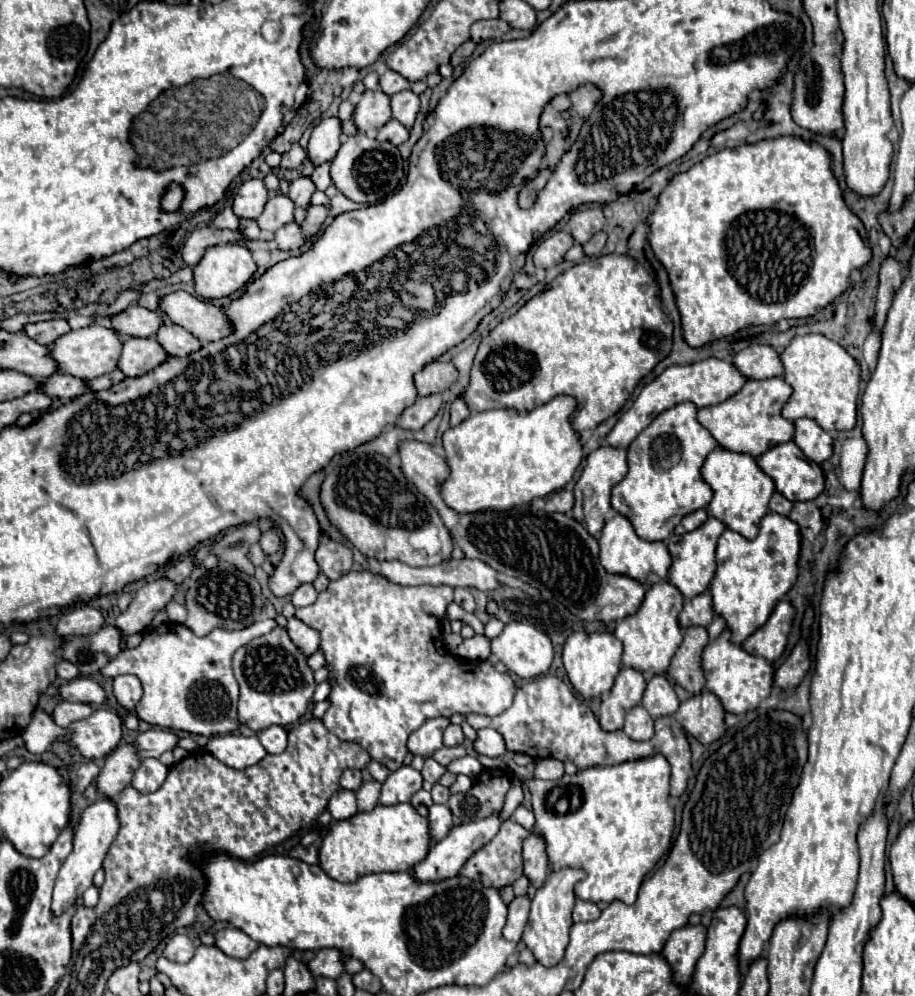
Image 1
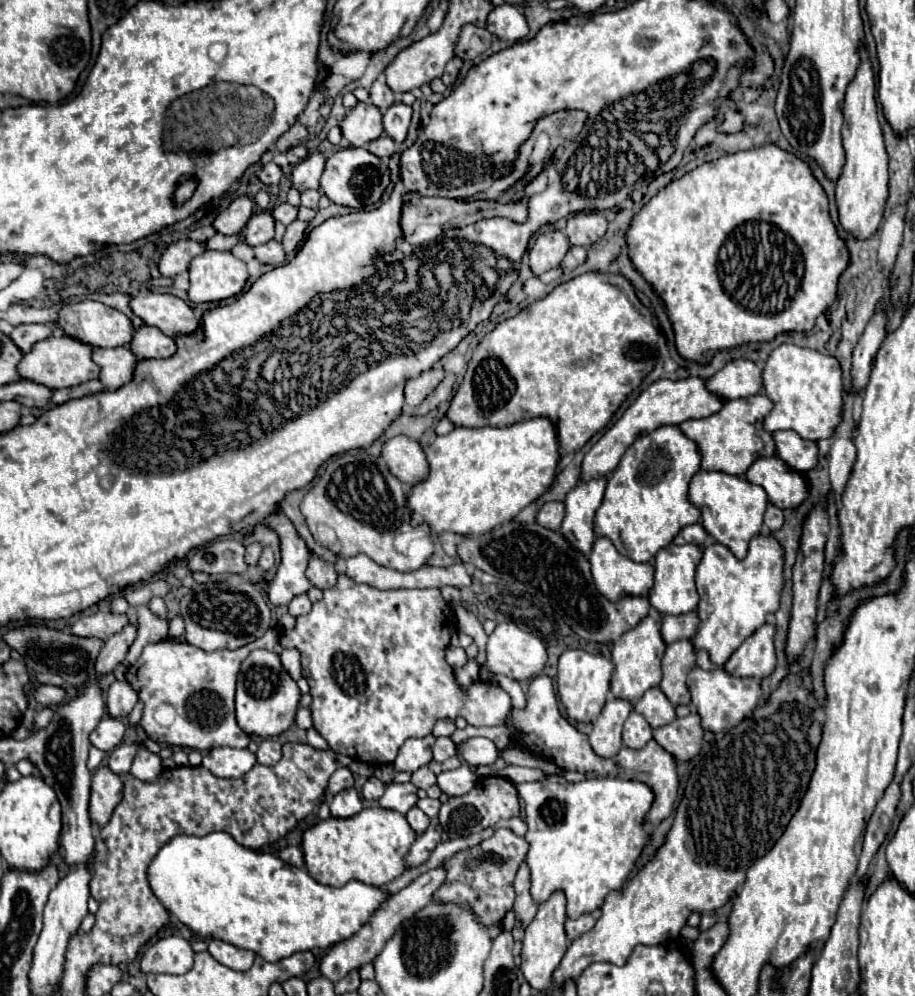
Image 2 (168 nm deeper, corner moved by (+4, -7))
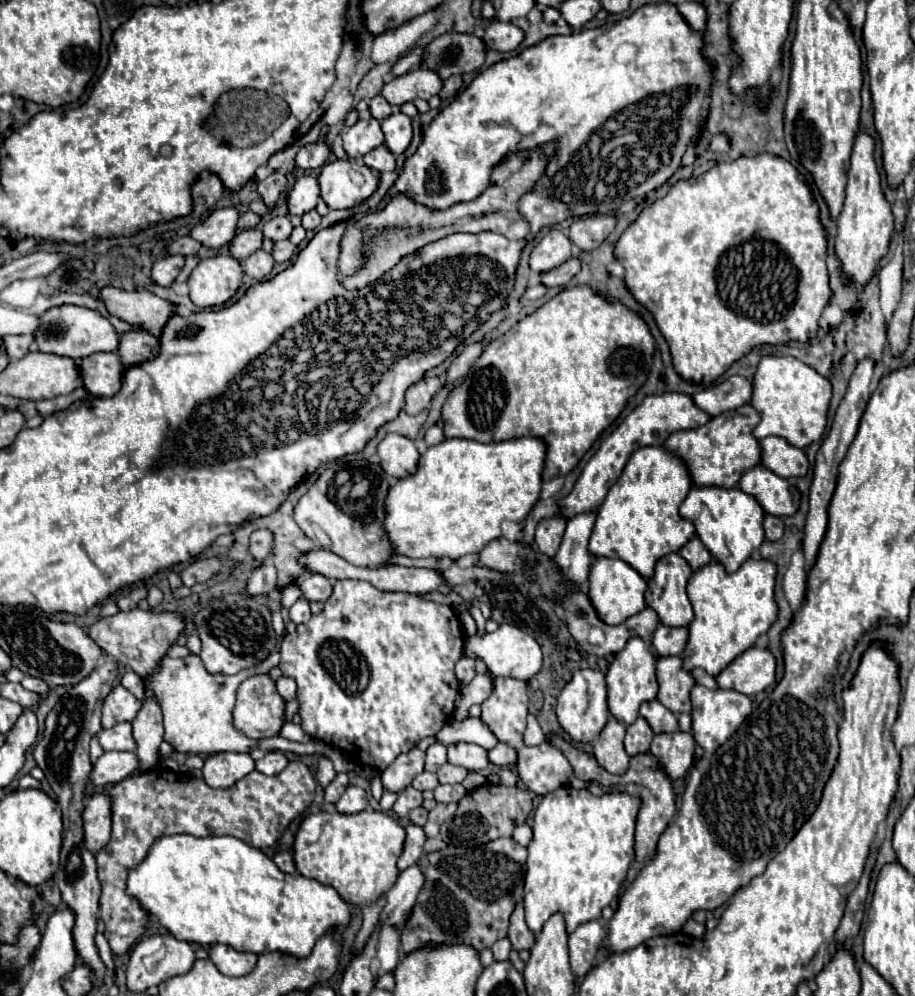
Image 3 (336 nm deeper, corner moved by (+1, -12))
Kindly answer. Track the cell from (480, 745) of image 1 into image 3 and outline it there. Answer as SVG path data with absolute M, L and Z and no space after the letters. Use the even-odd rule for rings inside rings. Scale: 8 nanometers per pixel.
M463 742L447 746L447 762L455 766L463 766L469 772L479 772L489 766L485 748L477 744L463 744Z

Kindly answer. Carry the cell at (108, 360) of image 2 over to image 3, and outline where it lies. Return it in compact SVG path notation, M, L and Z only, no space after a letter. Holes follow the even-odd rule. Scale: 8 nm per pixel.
M97 352L79 362L83 388L93 396L115 396L121 388L123 364L115 352Z

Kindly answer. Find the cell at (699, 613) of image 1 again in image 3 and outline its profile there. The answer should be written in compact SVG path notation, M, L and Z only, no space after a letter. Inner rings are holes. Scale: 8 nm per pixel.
M659 624L651 640L651 650L657 658L679 656L685 648L685 640L687 640L687 628L669 628L665 624Z

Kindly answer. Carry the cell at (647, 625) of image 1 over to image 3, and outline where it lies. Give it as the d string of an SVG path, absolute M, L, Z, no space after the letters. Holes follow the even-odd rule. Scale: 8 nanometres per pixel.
M633 638L627 646L615 656L609 664L607 672L607 704L613 718L623 722L625 726L633 724L639 716L639 706L643 702L651 702L657 696L657 678L655 678L655 662L657 658L651 654L651 648L645 640Z

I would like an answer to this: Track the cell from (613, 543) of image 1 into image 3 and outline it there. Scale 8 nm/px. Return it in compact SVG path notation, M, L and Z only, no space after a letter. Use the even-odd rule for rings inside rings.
M595 558L591 572L589 572L589 600L597 610L597 616L611 626L625 622L629 616L641 612L645 608L645 588L647 582L635 572L627 562L613 560L613 558Z

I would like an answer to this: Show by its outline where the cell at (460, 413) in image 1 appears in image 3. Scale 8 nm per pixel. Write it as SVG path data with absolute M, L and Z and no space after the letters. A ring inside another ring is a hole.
M435 424L435 426L427 428L427 432L425 432L425 442L427 442L427 446L435 446L435 444L439 444L439 442L443 442L443 440L445 440L445 436L443 436L441 424Z

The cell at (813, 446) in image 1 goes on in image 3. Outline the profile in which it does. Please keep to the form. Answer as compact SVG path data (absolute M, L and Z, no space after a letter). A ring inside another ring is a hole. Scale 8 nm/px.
M767 436L759 440L761 446L761 464L775 472L781 478L799 478L805 476L809 470L809 462L803 450L793 448L787 440L779 436Z

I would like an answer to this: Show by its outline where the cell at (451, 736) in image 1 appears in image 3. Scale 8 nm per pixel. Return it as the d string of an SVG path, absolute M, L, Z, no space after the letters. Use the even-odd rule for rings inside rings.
M439 742L431 744L425 750L425 770L427 772L437 772L437 768L441 768L447 762L447 748Z

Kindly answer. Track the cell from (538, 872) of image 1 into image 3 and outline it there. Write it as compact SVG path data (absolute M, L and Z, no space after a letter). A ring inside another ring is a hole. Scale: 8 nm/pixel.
M519 902L511 914L511 924L509 924L509 934L507 938L511 940L513 950L531 950L535 944L533 932L525 924L525 914L523 914L523 902Z

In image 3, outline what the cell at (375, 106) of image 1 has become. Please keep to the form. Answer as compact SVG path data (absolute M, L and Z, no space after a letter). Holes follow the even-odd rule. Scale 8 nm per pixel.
M375 118L359 120L355 126L347 128L343 134L343 148L349 158L359 158L383 144L383 132Z

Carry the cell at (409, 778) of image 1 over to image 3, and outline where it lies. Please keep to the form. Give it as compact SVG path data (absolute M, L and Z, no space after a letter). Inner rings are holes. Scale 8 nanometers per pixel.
M409 786L409 788L405 788L405 790L399 794L399 798L397 798L395 806L393 806L393 812L395 812L399 818L405 818L405 816L409 814L409 810L419 808L421 802L423 802L421 792L415 790L413 786Z

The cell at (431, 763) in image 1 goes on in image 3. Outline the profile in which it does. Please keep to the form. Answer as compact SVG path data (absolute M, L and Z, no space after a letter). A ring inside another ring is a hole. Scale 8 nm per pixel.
M421 772L419 776L415 776L411 786L423 792L423 790L435 790L439 786L439 782L437 782L437 776L433 772Z

